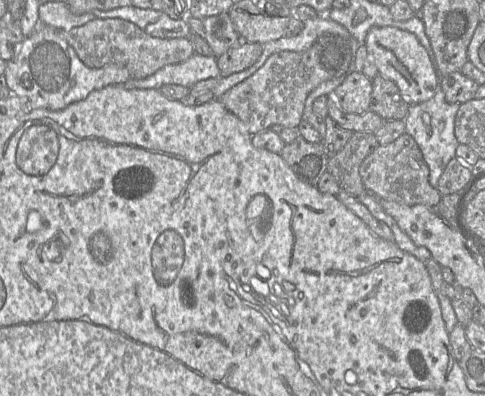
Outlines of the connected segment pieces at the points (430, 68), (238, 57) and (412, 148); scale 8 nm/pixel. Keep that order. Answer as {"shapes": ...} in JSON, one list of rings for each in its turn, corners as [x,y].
{"shapes":[[[[375,26],[369,30],[364,45],[372,56],[379,75],[394,81],[410,104],[427,101],[435,95],[440,73],[436,71],[428,52],[415,34],[393,26]]],[[[243,40],[217,57],[217,64],[222,77],[242,72],[251,67],[261,56],[263,44]]],[[[407,133],[387,145],[379,145],[362,161],[359,173],[367,191],[376,198],[409,206],[423,204],[436,208],[442,197],[439,190],[431,186],[429,167],[416,141]]]]}

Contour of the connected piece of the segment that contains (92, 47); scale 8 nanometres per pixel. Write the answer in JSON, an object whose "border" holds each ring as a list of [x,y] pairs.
{"border":[[[120,18],[93,19],[82,26],[62,31],[62,34],[87,67],[99,69],[108,64],[123,65],[131,79],[146,78],[166,65],[184,62],[195,53],[189,38],[152,37],[134,23]]]}

